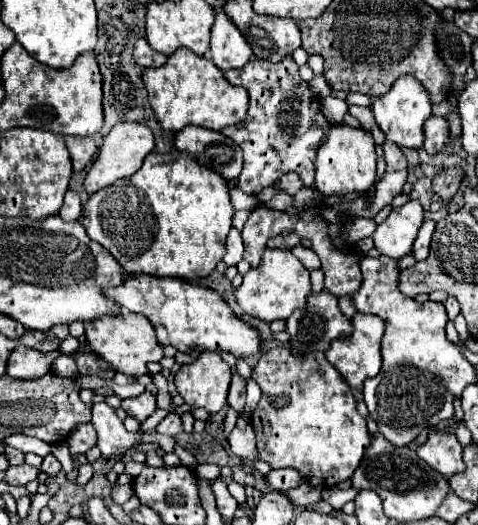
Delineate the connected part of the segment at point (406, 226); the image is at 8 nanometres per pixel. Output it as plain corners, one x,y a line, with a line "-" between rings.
408,201
402,207
394,207
384,223
374,231
374,247
392,259
400,259
412,253
412,243
422,227
424,209
420,201

